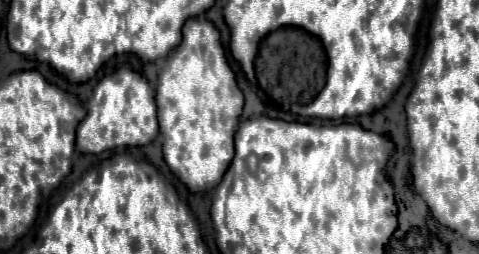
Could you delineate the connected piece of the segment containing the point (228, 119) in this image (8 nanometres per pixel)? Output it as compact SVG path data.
M194 17L184 23L182 33L182 43L166 57L158 75L156 105L164 159L172 173L196 193L218 185L232 163L234 131L242 115L244 95L226 59L218 27L206 17Z

